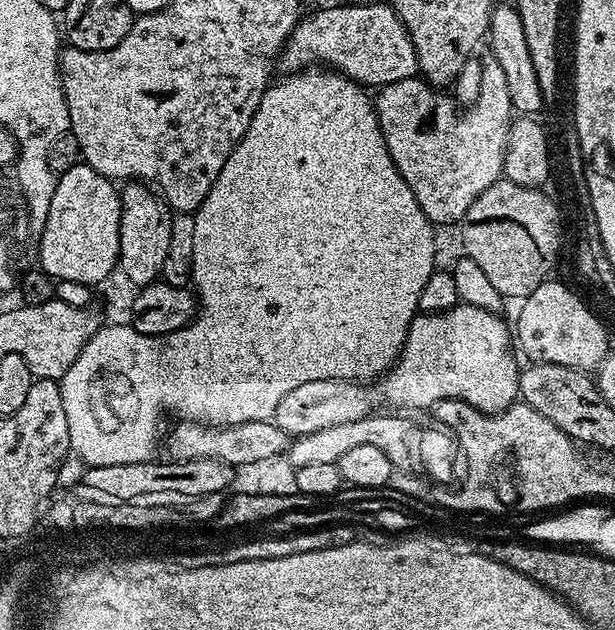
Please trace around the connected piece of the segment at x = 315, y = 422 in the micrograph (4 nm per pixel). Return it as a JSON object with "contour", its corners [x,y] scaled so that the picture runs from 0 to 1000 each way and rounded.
{"contour":[[[743,483],[732,487],[725,495],[712,495],[711,498],[691,498],[688,495],[678,497],[676,506],[667,514],[667,521],[660,527],[660,540],[657,541],[657,551],[650,554],[650,562],[644,567],[644,576],[637,579],[636,587],[629,594],[623,595],[616,602],[615,611],[618,619],[610,619],[610,611],[605,610],[587,610],[582,606],[550,606],[546,603],[504,603],[504,610],[491,610],[486,616],[478,616],[467,629],[459,629],[459,635],[452,640],[452,648],[442,656],[441,668],[447,670],[452,679],[459,679],[459,686],[465,686],[476,697],[489,695],[496,689],[511,686],[524,686],[524,679],[537,679],[543,673],[569,673],[571,670],[580,670],[590,663],[600,662],[613,649],[611,644],[618,637],[626,632],[633,638],[633,646],[650,648],[644,644],[665,644],[670,651],[683,651],[688,644],[696,648],[706,648],[719,635],[727,632],[743,632],[751,635],[758,641],[764,641],[771,648],[777,648],[785,657],[811,657],[815,651],[833,643],[834,638],[841,637],[846,624],[846,590],[847,583],[839,581],[839,568],[833,563],[836,557],[836,530],[823,513],[813,506],[815,500],[805,492],[792,492],[790,489],[777,489],[776,486],[758,486],[753,483]]]}

